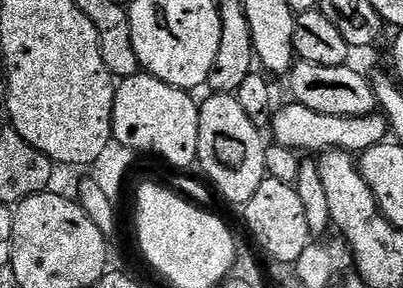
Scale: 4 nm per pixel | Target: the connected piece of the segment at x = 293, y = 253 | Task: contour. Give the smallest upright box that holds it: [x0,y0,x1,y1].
[244,178,312,265]

